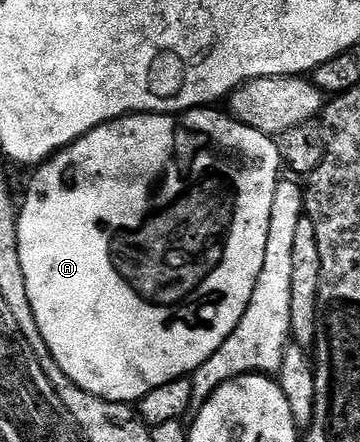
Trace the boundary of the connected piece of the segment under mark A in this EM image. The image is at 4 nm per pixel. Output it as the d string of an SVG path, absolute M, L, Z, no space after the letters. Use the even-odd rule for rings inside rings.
M196 108L194 110L184 110L178 117L175 114L153 114L150 112L126 114L123 118L115 118L112 122L106 122L97 128L93 128L73 144L69 144L65 149L51 155L46 162L42 163L32 173L36 174L31 178L31 187L27 190L27 199L24 202L22 199L19 206L21 272L25 274L25 289L29 292L29 304L33 306L33 316L37 320L37 328L41 328L41 336L45 336L45 344L49 348L53 360L57 360L57 364L61 364L61 370L65 372L65 376L69 376L69 380L73 380L73 384L77 384L77 388L85 388L85 392L93 392L93 396L101 396L110 402L135 404L149 392L153 392L153 388L161 388L161 384L169 384L169 380L177 380L194 374L198 366L205 364L205 360L209 360L209 356L213 356L213 352L217 352L217 348L221 348L221 344L233 332L233 328L237 328L241 316L245 316L245 308L251 303L253 288L257 288L257 276L261 276L261 267L265 264L265 244L269 244L269 220L273 216L273 196L277 192L277 184L281 180L281 174L279 174L279 166L281 170L279 144L272 135L263 134L257 128L249 128L245 124L241 124L238 120L232 118L230 113L218 114L215 110L218 109Z

